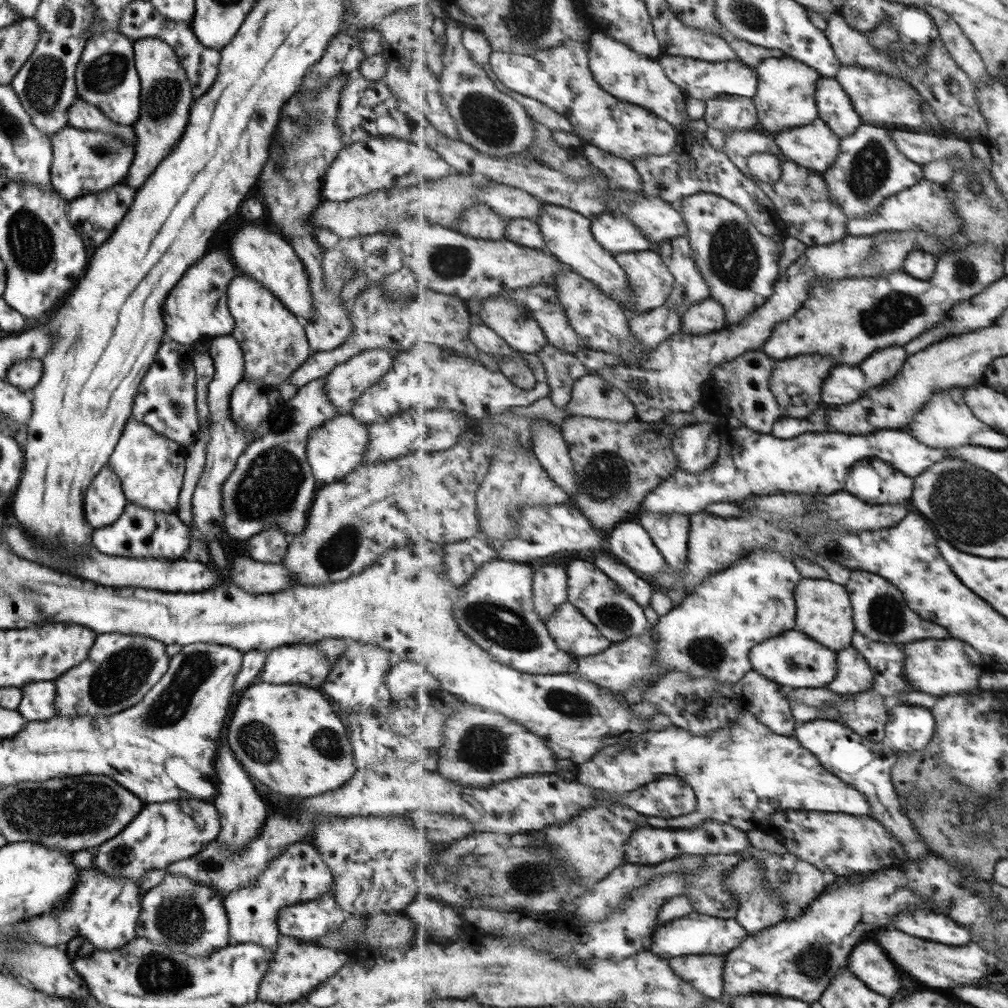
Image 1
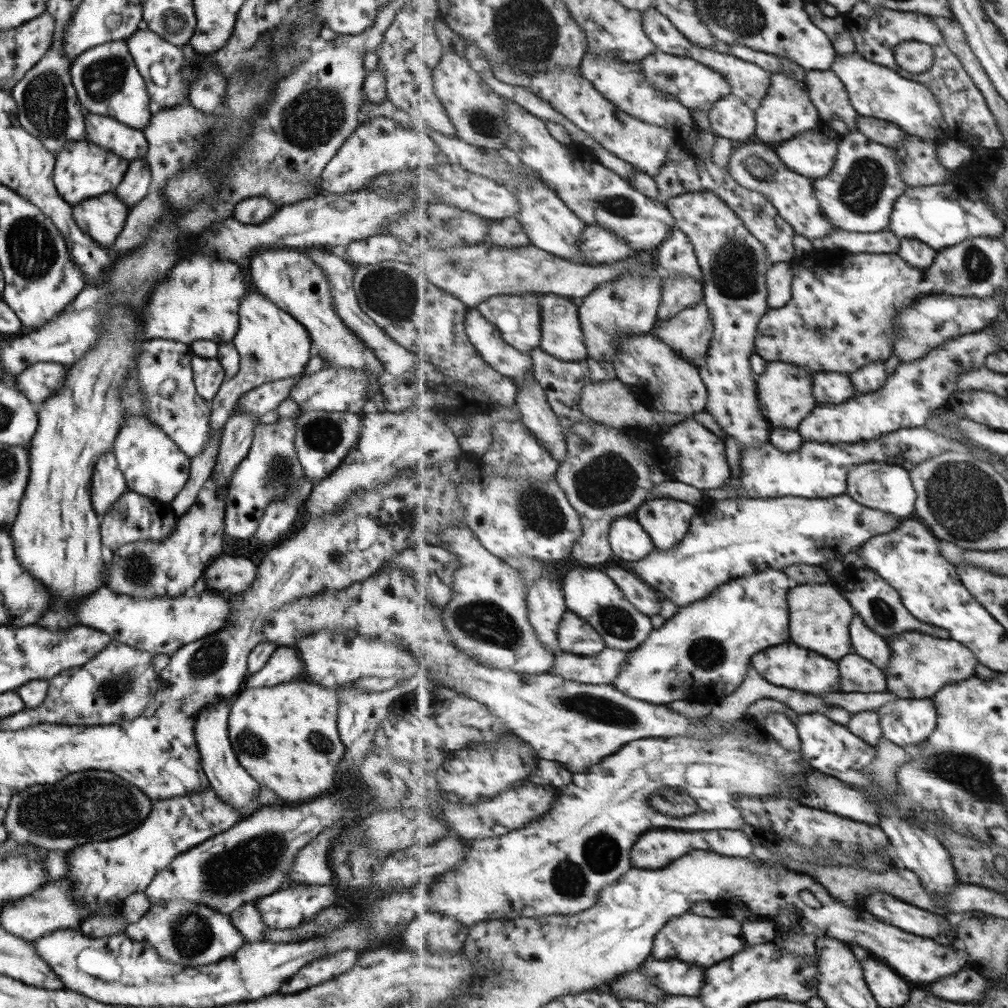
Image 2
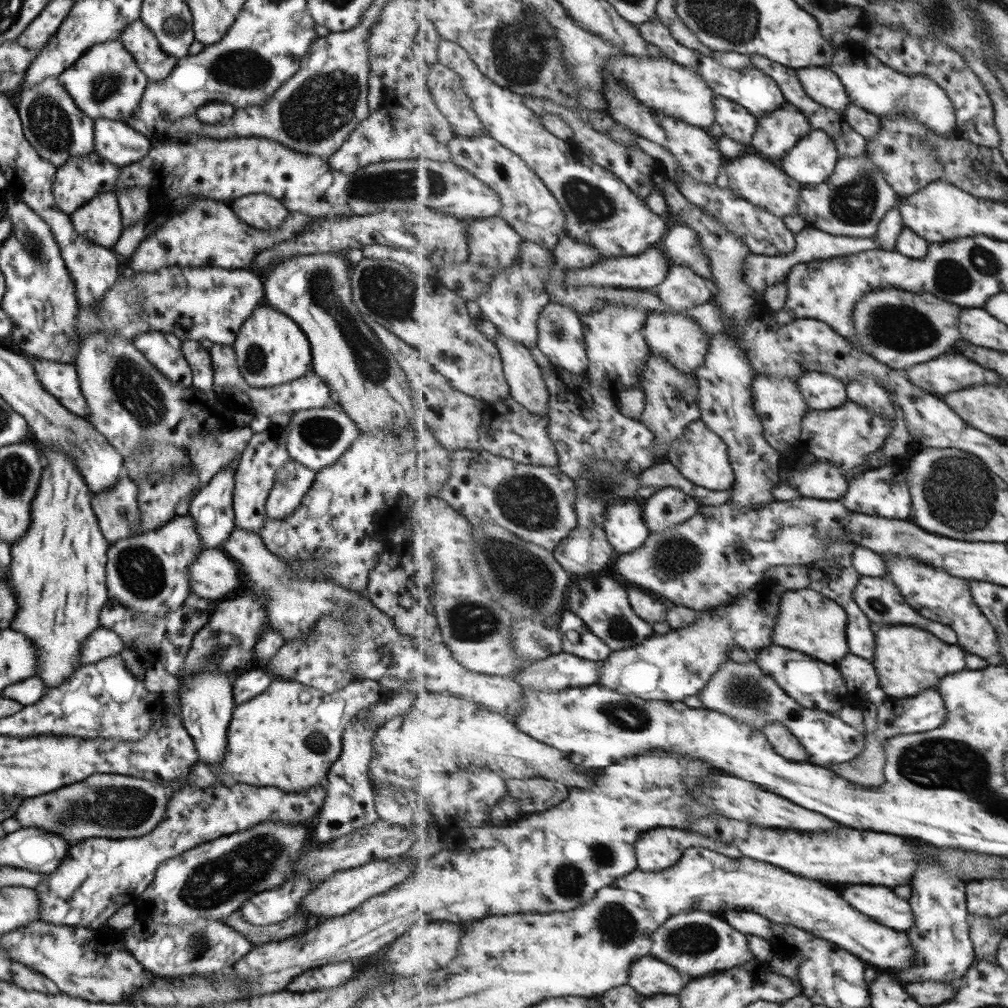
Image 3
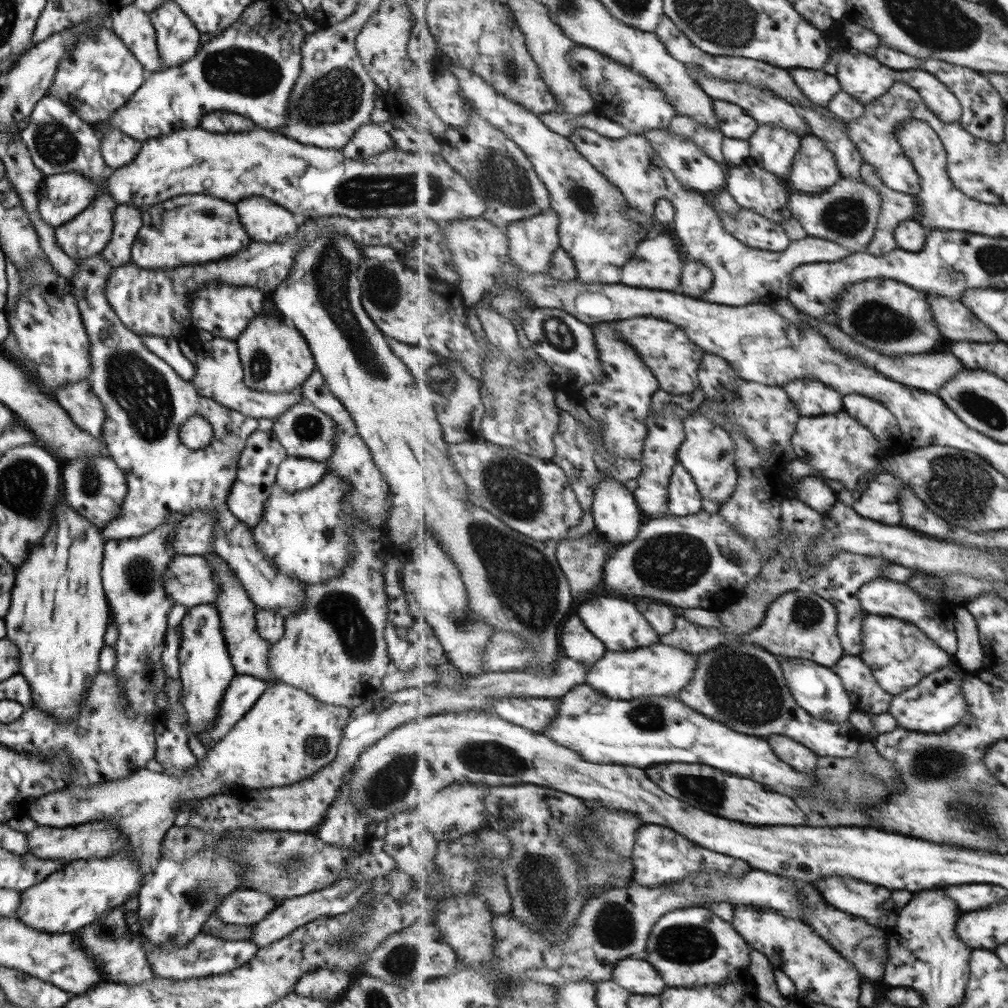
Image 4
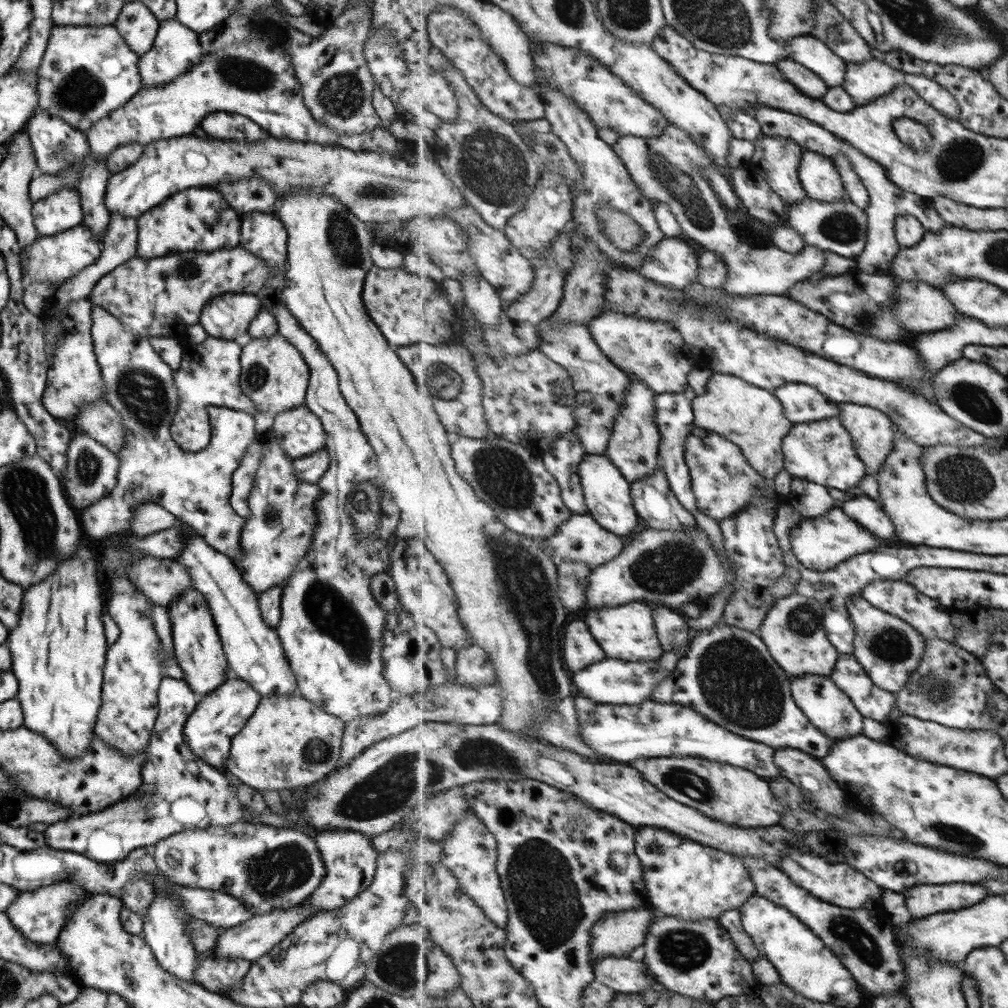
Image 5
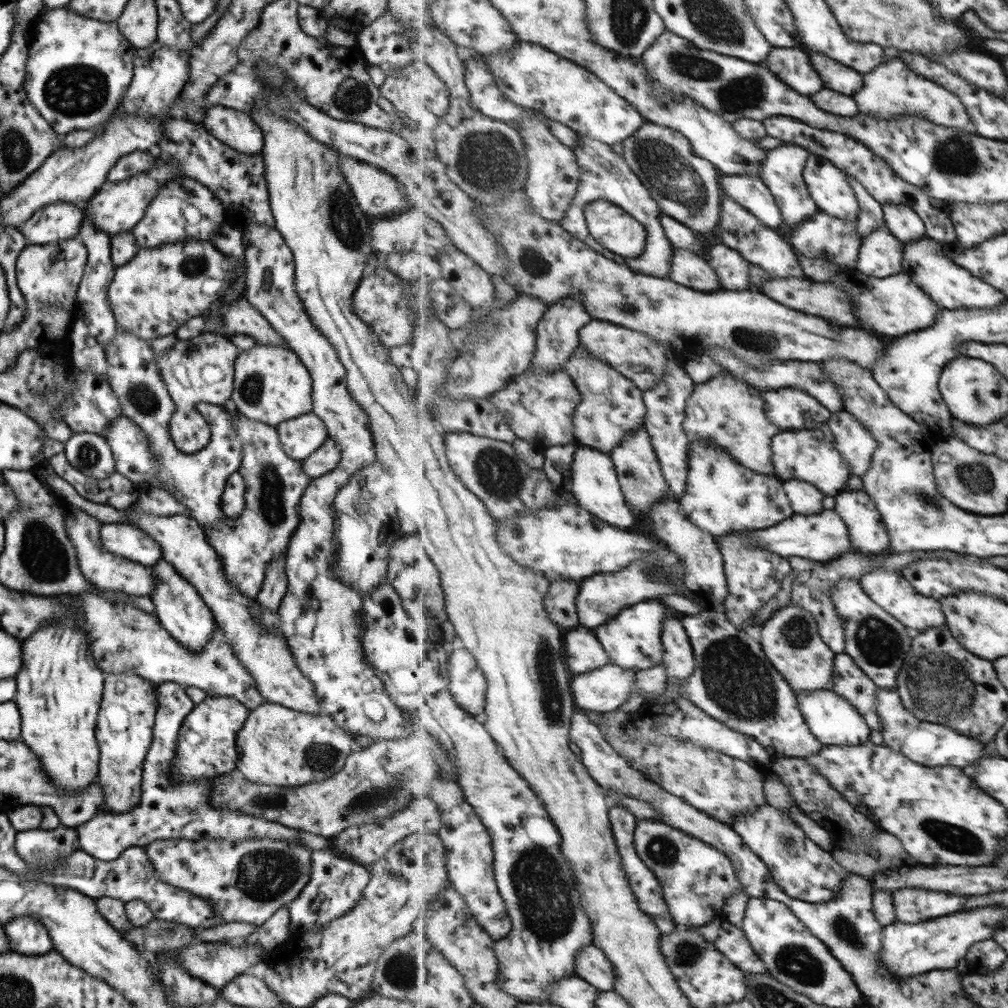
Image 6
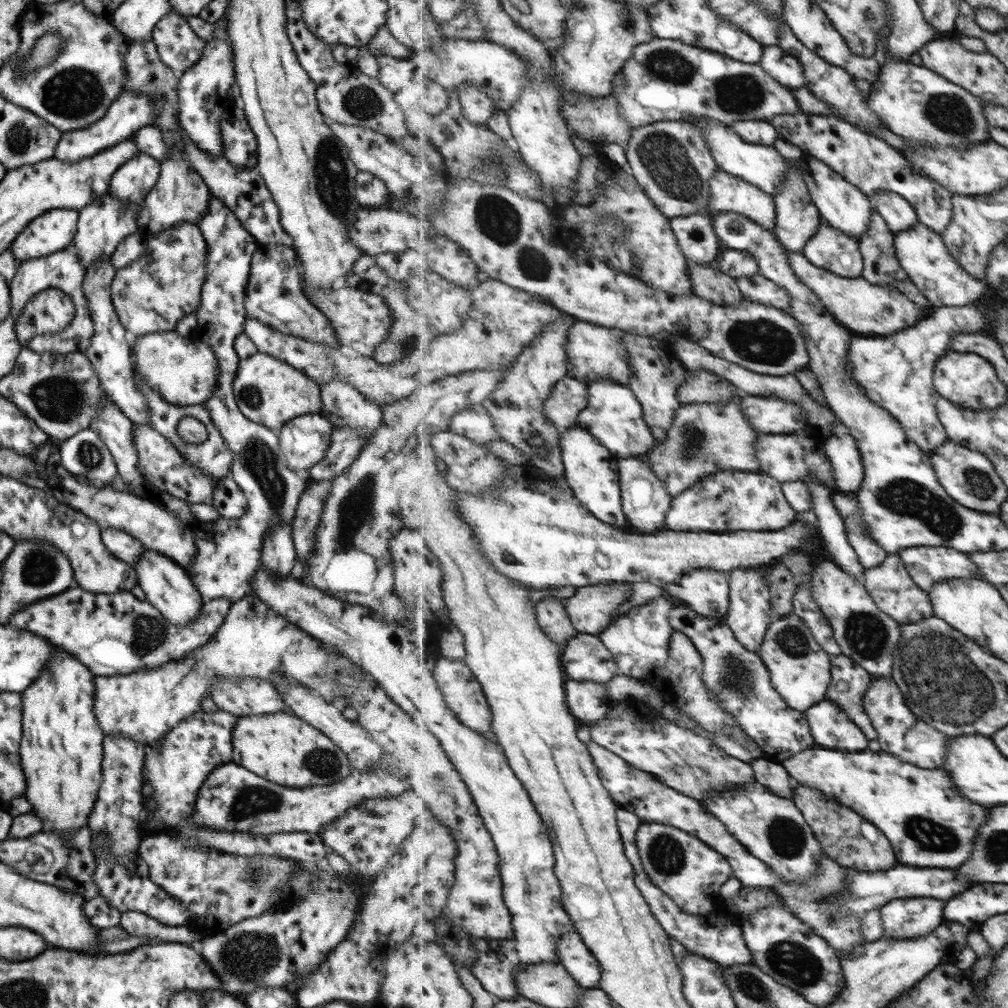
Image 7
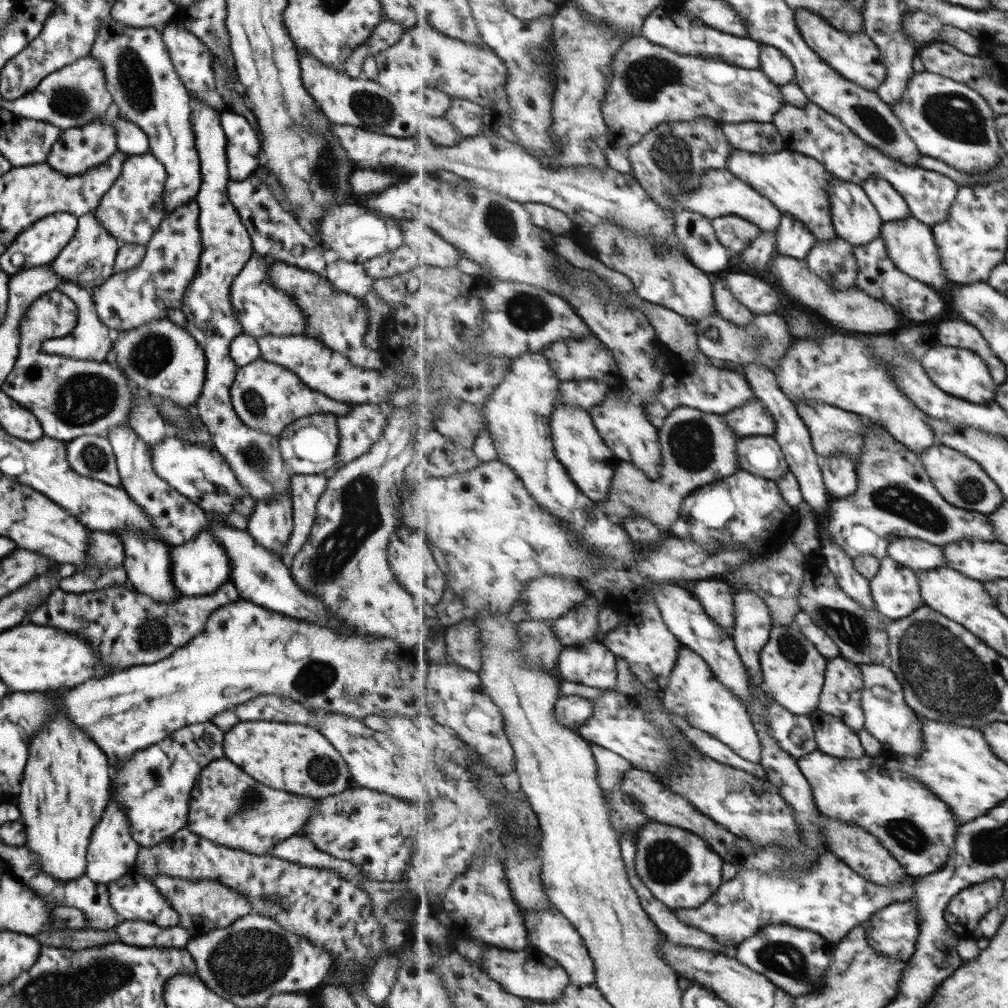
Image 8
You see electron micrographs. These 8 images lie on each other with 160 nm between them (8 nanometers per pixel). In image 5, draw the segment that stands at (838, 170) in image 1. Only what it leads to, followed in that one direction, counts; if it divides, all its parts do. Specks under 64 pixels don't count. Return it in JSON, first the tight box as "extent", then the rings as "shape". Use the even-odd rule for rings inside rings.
{"extent":[787,198,868,259],"shape":[[[805,198],[803,202],[790,206],[787,223],[802,237],[805,245],[823,248],[850,259],[858,257],[868,244],[867,214],[851,200],[825,202]]]}

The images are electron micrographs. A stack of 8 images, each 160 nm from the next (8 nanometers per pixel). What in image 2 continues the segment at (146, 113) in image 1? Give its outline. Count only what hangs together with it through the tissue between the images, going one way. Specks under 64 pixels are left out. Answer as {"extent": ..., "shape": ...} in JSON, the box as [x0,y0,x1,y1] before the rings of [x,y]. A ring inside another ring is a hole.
{"extent":[113,29,188,209],"shape":[[[138,29],[124,42],[135,68],[145,84],[149,101],[157,103],[160,110],[186,103],[188,88],[181,79],[180,68],[183,64],[183,56],[179,47],[163,41],[160,36],[148,29]],[[139,158],[128,163],[123,178],[121,178],[113,192],[130,209],[147,194],[149,183],[149,167],[145,158]]]}

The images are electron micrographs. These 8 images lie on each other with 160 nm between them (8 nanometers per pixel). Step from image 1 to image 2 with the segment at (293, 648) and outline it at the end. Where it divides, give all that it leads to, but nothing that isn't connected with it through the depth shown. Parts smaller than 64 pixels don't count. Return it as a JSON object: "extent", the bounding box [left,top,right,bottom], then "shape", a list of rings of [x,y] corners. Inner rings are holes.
{"extent":[243,646,306,688],"shape":[[[279,646],[267,659],[267,664],[257,670],[257,674],[247,676],[243,688],[261,688],[269,684],[306,679],[304,662],[294,647]]]}

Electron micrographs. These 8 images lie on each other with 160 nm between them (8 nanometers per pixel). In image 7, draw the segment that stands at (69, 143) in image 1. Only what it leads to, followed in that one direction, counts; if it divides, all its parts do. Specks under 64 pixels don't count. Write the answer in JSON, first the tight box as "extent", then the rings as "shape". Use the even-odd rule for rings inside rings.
{"extent":[8,208,78,262],"shape":[[[55,208],[28,222],[8,246],[17,262],[47,256],[72,244],[78,211]]]}

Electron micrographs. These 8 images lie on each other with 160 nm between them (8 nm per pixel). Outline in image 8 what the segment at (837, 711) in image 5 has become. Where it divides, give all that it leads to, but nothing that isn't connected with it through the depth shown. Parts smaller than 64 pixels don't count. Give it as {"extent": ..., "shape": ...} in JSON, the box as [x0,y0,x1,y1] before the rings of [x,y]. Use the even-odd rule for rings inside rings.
{"extent":[811,708,866,759],"shape":[[[820,708],[814,711],[811,717],[816,728],[818,750],[831,756],[853,759],[860,759],[866,755],[857,732],[844,720],[831,716]]]}

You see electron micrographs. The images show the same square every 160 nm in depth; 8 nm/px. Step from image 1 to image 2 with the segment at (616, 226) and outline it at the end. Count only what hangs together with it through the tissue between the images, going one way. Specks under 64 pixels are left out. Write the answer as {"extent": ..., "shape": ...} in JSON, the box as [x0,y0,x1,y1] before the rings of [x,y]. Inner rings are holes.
{"extent":[580,224,639,263],"shape":[[[597,224],[589,225],[584,230],[580,252],[588,260],[613,263],[635,256],[639,250],[631,248],[628,241],[617,236],[612,229],[602,228]]]}

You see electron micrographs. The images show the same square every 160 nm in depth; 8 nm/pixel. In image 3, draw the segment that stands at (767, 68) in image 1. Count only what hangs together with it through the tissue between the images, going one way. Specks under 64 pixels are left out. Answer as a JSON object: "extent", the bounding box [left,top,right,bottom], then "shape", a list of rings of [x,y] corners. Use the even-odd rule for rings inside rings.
{"extent":[750,102,813,160],"shape":[[[786,102],[779,110],[758,119],[758,129],[750,148],[769,160],[783,160],[813,129],[808,116],[795,104]]]}

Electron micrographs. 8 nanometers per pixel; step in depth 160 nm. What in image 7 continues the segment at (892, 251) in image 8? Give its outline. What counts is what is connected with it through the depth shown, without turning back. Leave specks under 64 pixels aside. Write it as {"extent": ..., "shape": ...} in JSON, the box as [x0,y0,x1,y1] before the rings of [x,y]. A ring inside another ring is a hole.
{"extent":[894,222,997,307],"shape":[[[921,222],[915,223],[909,230],[894,235],[896,257],[910,279],[925,294],[934,307],[964,307],[977,304],[989,296],[997,296],[995,289],[985,280],[979,280],[969,274],[954,257],[945,244],[944,237]]]}

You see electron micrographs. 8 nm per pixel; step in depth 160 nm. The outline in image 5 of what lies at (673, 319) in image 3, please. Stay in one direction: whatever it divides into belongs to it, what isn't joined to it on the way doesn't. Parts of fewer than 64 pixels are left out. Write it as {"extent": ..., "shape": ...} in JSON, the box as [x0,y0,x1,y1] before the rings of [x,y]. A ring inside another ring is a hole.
{"extent":[587,311,696,393],"shape":[[[605,311],[587,323],[601,350],[626,373],[631,372],[641,382],[649,385],[657,393],[681,392],[689,386],[689,375],[695,369],[694,355],[696,351],[682,336],[682,331],[666,322],[656,320],[641,320],[640,318],[628,316],[617,311]]]}

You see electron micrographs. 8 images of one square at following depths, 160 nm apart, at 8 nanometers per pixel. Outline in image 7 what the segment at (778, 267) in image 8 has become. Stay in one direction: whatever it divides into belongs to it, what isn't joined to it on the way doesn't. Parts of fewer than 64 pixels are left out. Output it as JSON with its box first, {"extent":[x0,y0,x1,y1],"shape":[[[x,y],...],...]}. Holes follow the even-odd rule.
{"extent":[790,253,931,334],"shape":[[[790,253],[792,269],[823,300],[832,315],[845,327],[865,334],[895,334],[907,326],[915,326],[927,318],[931,310],[924,310],[894,286],[873,284],[866,278],[845,278],[815,266],[803,253]]]}

